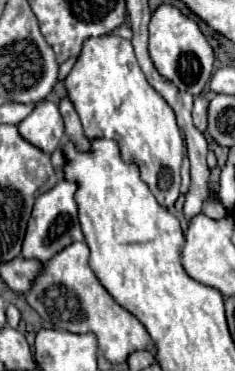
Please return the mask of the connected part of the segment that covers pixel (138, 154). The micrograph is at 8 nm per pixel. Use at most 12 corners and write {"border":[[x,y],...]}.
{"border":[[86,39],[64,85],[90,139],[116,141],[158,203],[184,139],[132,43]]}

